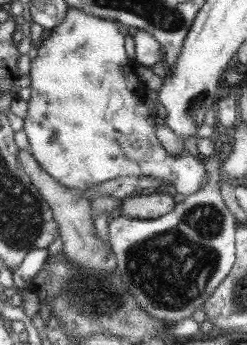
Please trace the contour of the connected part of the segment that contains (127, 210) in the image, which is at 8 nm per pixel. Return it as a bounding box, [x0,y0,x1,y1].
[120,190,176,219]

